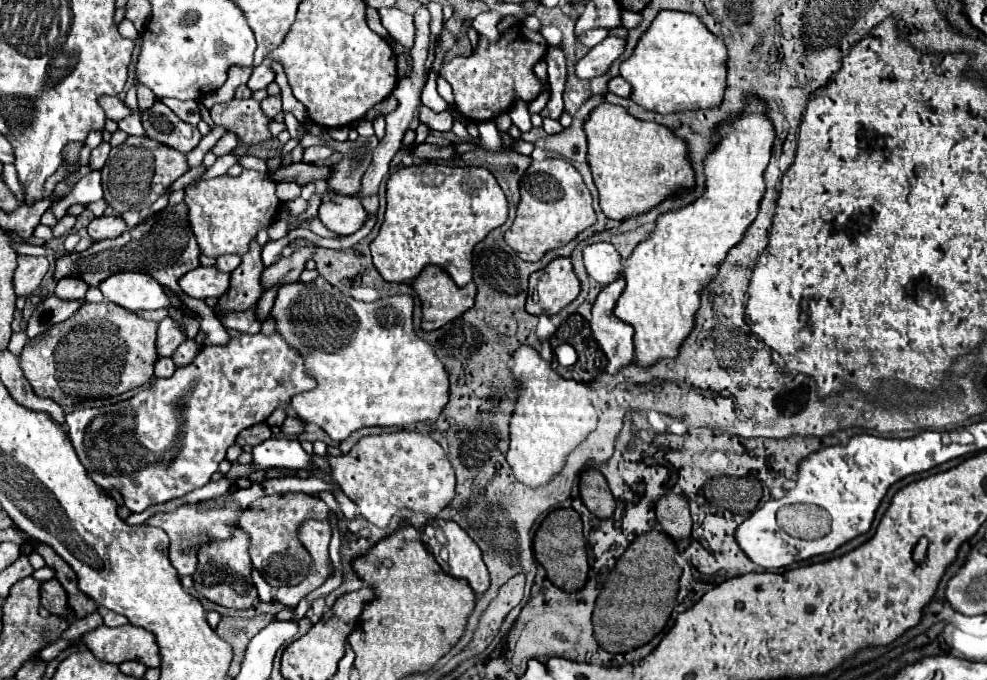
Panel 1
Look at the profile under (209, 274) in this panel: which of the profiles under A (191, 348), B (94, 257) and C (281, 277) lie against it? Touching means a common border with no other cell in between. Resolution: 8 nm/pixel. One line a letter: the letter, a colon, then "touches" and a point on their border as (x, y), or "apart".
A: apart
B: touches (182, 276)
C: apart

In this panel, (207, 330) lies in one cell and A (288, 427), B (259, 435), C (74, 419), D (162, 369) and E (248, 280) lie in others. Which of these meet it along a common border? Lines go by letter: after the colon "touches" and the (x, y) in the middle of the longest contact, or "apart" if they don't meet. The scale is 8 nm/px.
A: apart
B: apart
C: touches (218, 344)
D: apart
E: touches (215, 315)

